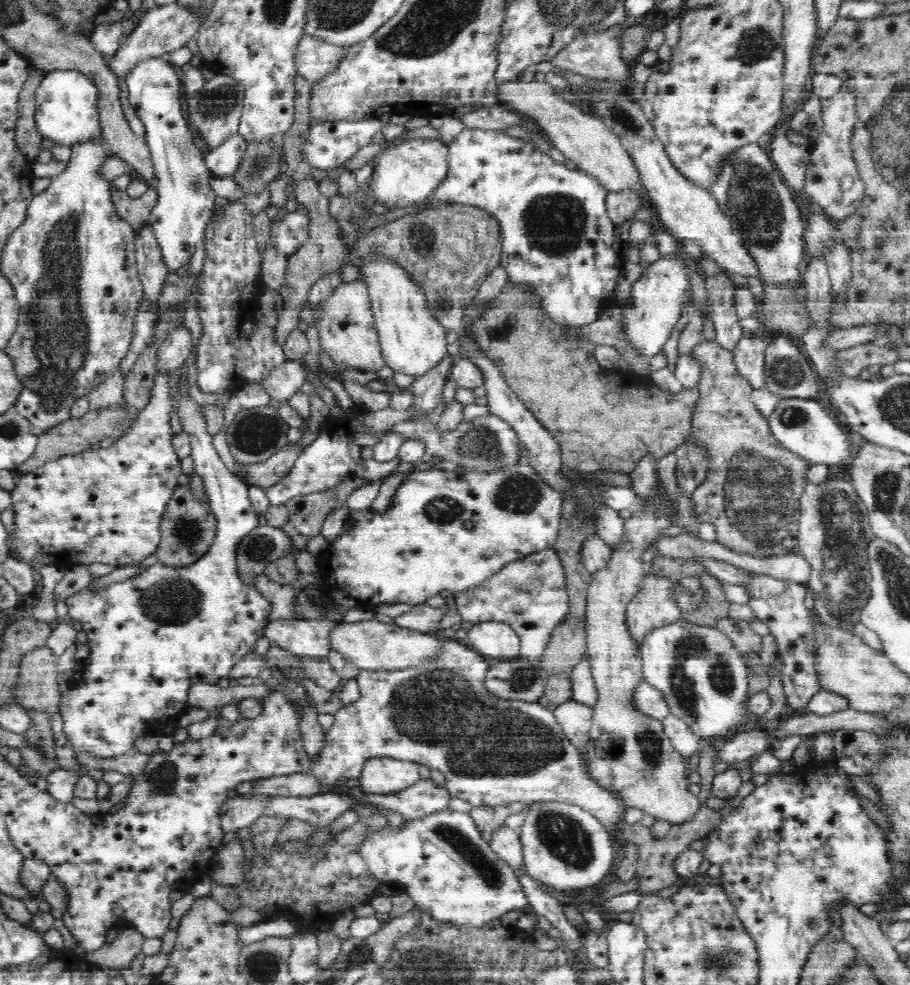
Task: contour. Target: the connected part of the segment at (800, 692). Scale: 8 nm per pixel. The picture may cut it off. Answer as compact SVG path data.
M745 571L746 584L751 599L749 606L753 614L768 625L771 634L775 637L777 650L782 655L782 676L784 694L787 704L793 710L804 711L806 704L817 691L821 691L820 681L816 679L814 669L817 668L817 660L814 659L813 650L813 626L810 609L805 606L808 588L796 582L776 579L760 573Z

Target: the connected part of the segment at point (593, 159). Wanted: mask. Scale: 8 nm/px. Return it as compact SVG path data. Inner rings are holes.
M536 80L534 82L503 83L497 91L498 101L502 100L506 104L506 108L509 108L509 111L518 112L518 114L524 114L524 116L530 116L532 120L536 120L540 124L544 136L554 144L554 149L562 152L566 158L575 162L578 169L588 172L589 176L595 177L608 192L636 191L638 195L642 195L642 199L646 199L639 170L633 163L627 149L620 142L620 137L615 132L612 132L611 128L604 125L604 122L599 117L590 114L580 105L556 100L556 94L552 90L548 90L546 84L546 82L536 82Z

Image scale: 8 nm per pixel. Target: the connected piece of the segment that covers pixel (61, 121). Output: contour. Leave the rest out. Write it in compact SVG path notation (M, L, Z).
M54 70L42 78L36 90L37 110L35 113L36 130L42 138L50 138L56 144L75 147L76 143L94 142L101 131L99 114L99 90L91 78L74 70Z

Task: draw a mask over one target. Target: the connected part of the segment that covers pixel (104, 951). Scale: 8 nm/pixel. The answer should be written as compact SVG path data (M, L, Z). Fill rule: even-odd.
M132 925L126 926L119 929L117 937L111 943L106 943L98 950L86 952L85 958L100 967L130 968L130 963L141 952L145 940L146 937L140 934L136 927Z

